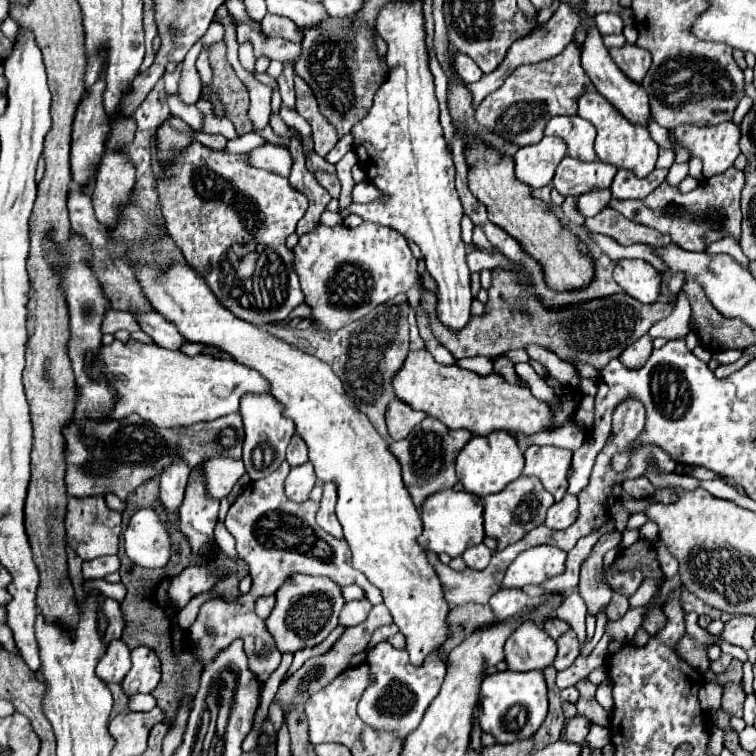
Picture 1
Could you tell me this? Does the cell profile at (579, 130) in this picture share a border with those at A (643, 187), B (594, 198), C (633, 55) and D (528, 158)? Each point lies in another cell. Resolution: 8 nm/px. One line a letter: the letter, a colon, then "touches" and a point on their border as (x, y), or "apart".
A: apart
B: apart
C: apart
D: touches (561, 138)

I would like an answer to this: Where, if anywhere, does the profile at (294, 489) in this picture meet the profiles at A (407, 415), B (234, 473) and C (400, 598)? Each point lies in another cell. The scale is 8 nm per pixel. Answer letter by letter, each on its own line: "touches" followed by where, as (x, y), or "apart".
A: apart
B: apart
C: touches (314, 471)

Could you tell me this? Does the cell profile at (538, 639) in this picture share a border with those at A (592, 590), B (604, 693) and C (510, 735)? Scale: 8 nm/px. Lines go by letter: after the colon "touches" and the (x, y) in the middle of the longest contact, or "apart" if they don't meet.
A: apart
B: apart
C: touches (524, 671)

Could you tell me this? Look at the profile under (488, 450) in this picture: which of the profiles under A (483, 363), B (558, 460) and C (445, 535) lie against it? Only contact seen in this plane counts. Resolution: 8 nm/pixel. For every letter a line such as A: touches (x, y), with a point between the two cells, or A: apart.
A: apart
B: touches (524, 460)
C: touches (471, 492)

